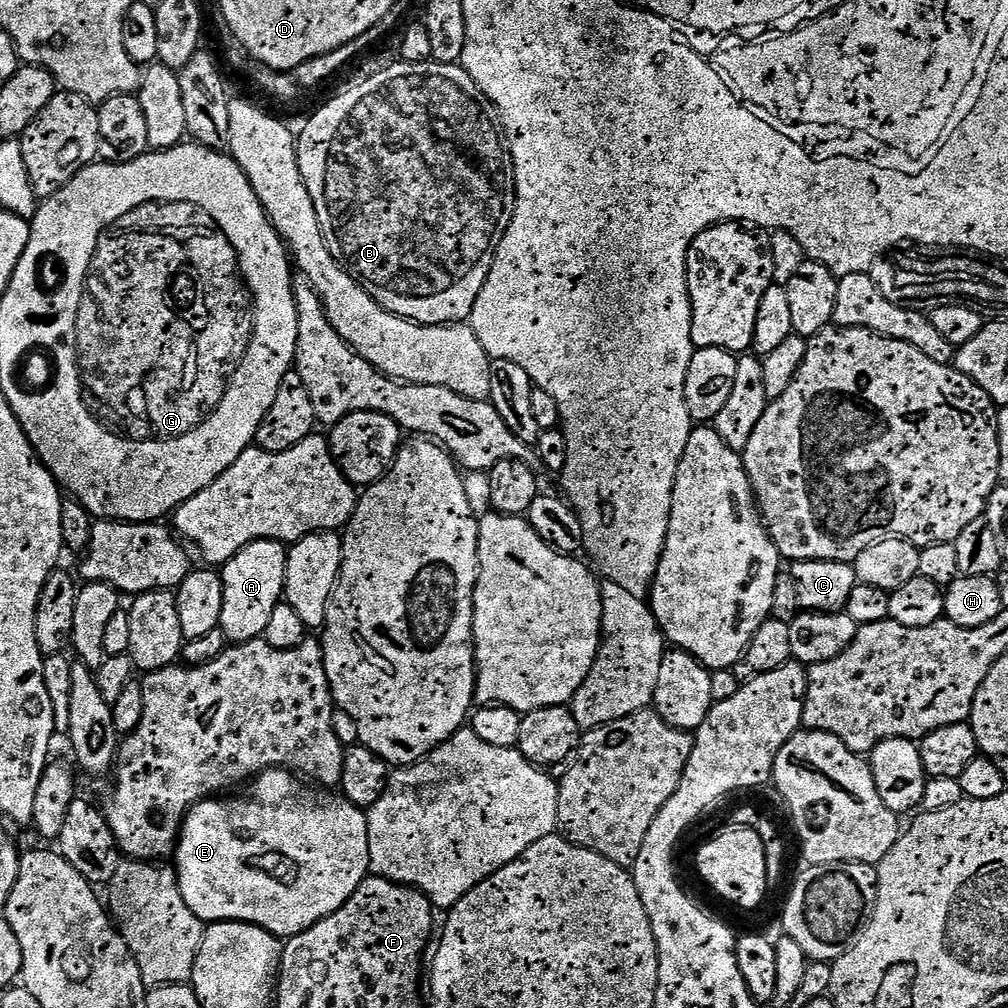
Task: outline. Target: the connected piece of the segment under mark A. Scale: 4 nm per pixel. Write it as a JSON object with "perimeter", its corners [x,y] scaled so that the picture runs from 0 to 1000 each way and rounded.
{"perimeter":[[[257,536],[240,542],[240,546],[232,550],[232,554],[228,554],[221,560],[218,572],[222,578],[222,588],[220,589],[220,613],[217,624],[227,640],[243,639],[261,632],[264,620],[268,618],[268,613],[272,610],[272,601],[276,601],[282,595],[285,557],[286,544],[283,541],[277,540],[275,536]]]}

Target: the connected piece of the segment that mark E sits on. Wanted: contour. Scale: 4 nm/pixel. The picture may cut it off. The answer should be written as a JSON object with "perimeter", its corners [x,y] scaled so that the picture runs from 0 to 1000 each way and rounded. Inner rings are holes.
{"perimeter":[[[268,762],[265,766],[258,767],[249,775],[248,781],[250,783],[243,790],[227,789],[225,792],[207,792],[198,798],[193,798],[185,808],[183,817],[179,820],[179,832],[175,834],[173,846],[175,874],[181,883],[181,891],[185,891],[185,899],[188,899],[188,903],[192,903],[192,907],[197,913],[254,917],[275,931],[295,929],[300,927],[300,923],[312,919],[312,915],[331,907],[331,903],[338,901],[351,887],[351,883],[355,883],[358,875],[366,869],[365,811],[362,803],[352,802],[346,794],[341,793],[340,789],[329,784],[318,784],[280,762]]]}

